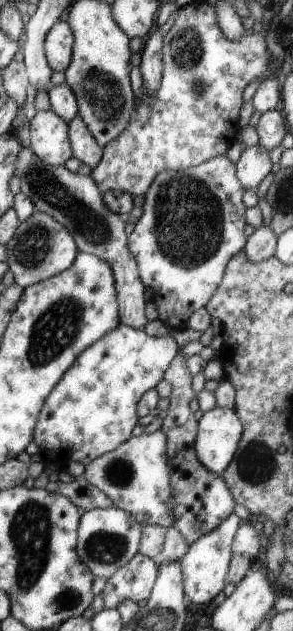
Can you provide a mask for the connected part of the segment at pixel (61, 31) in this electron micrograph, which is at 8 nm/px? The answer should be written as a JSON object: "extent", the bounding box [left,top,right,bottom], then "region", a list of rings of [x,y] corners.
{"extent":[45,17,74,71],"region":[[[63,17],[49,29],[45,38],[46,56],[51,69],[65,71],[73,57],[74,33],[70,23]]]}

